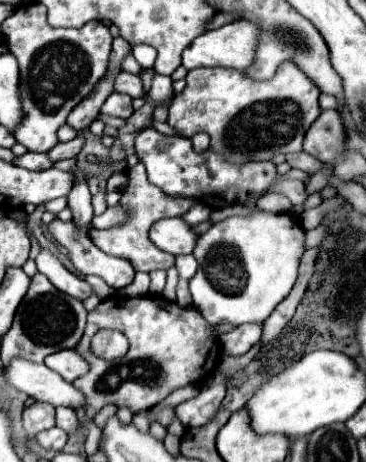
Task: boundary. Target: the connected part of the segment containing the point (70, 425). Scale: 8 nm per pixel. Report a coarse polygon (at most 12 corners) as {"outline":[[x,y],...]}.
{"outline":[[56,408],[56,426],[68,434],[82,430],[76,412]]}

